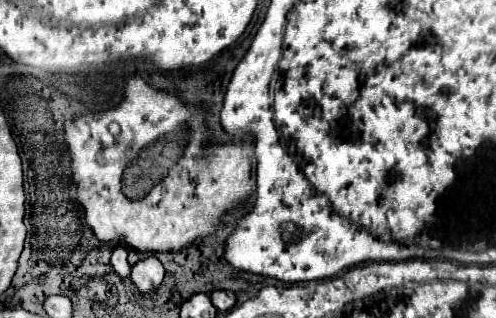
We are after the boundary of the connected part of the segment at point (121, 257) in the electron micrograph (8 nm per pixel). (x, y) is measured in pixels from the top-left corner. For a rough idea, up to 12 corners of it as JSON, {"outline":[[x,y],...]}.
{"outline":[[113,248],[111,264],[121,280],[131,276],[127,248]]}

